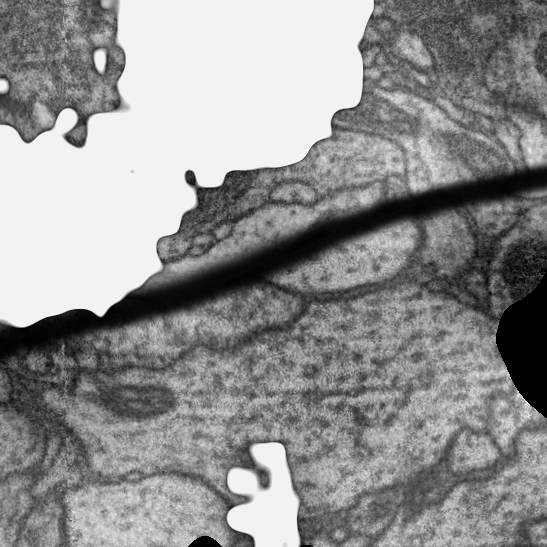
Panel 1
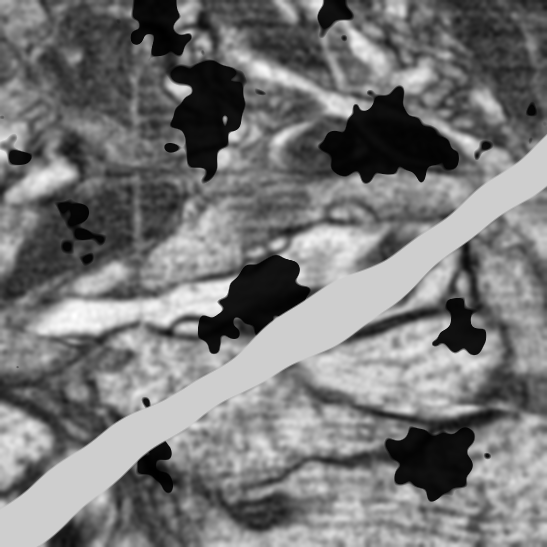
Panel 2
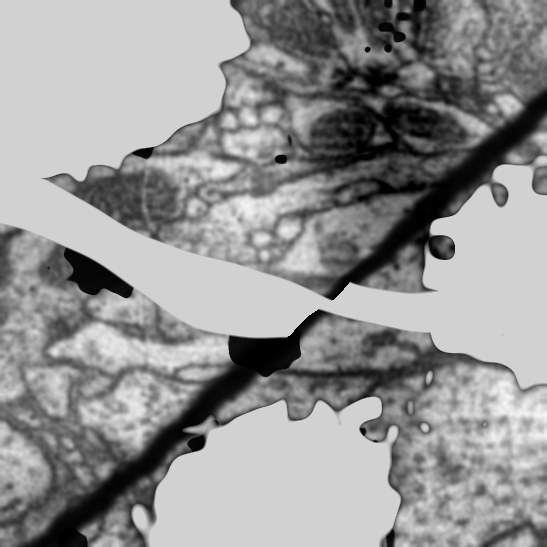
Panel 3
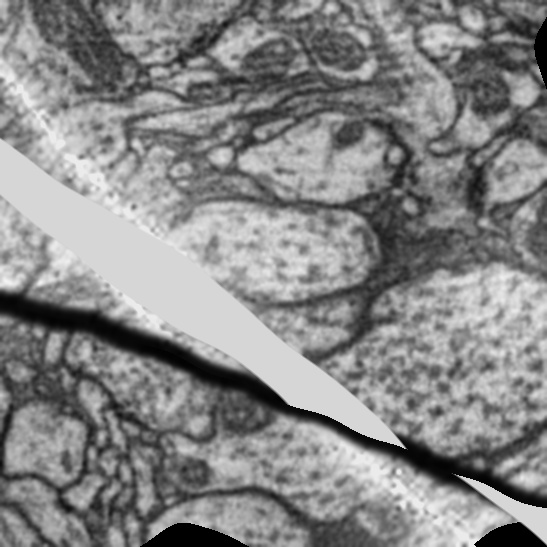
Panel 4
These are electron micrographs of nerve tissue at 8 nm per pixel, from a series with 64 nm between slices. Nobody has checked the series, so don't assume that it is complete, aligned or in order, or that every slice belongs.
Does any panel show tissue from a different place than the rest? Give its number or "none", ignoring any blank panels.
none

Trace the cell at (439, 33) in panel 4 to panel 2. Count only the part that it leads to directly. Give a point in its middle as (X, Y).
(481, 98)

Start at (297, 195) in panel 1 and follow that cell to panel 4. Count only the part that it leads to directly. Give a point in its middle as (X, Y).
(264, 131)

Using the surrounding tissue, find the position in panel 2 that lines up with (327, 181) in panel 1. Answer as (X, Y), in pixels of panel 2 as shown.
(390, 210)

